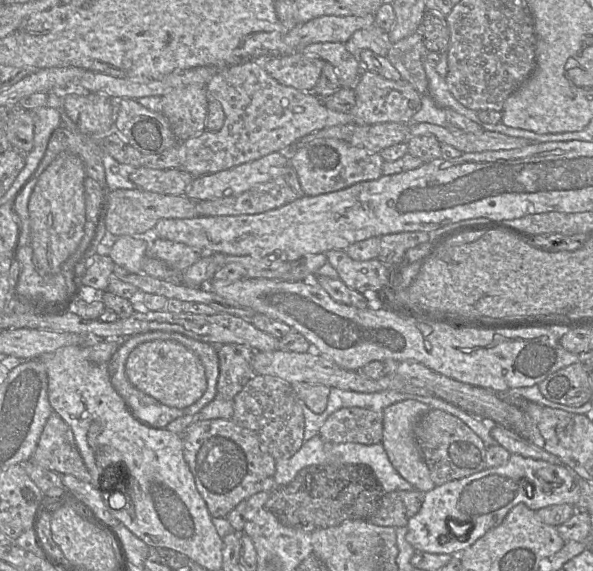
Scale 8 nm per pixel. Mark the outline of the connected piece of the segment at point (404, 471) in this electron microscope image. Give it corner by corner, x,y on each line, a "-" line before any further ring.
415,400
397,402
383,410
382,445
389,461
402,478
423,493
431,491
436,485
430,477
428,466
416,442
415,427
430,410
428,405

